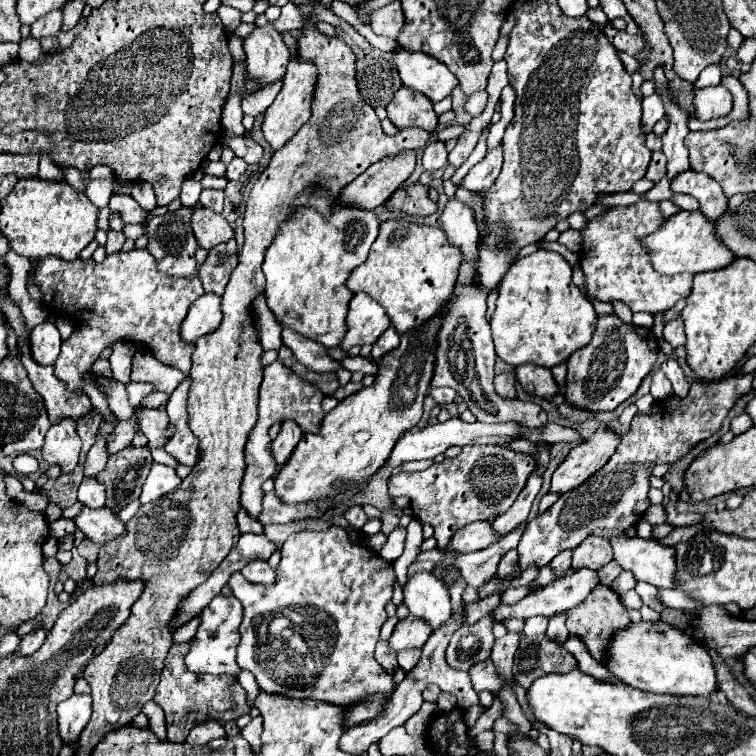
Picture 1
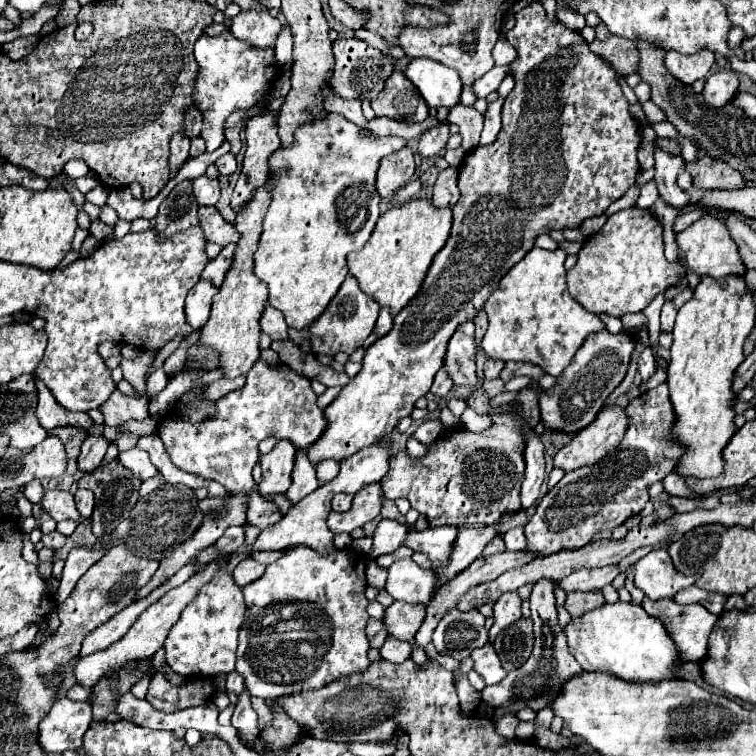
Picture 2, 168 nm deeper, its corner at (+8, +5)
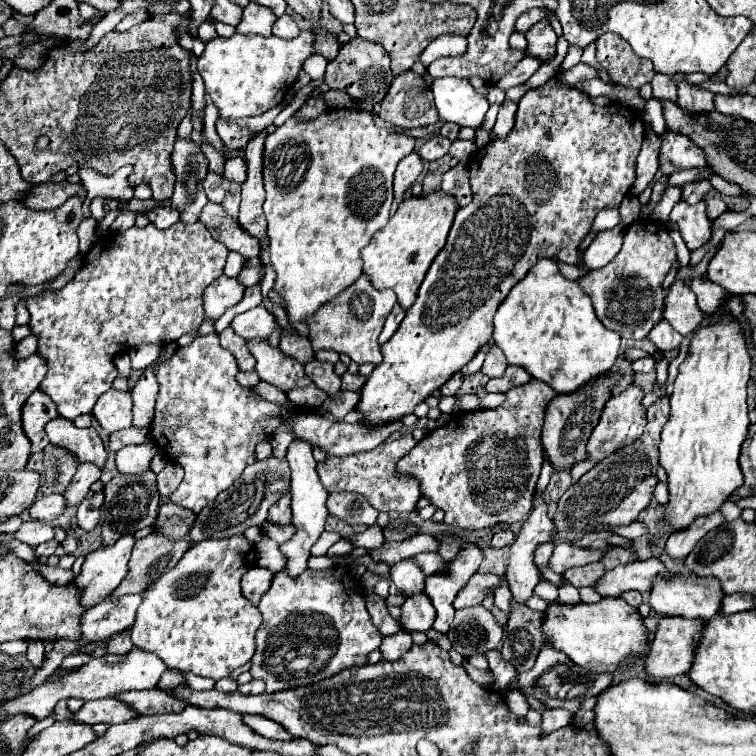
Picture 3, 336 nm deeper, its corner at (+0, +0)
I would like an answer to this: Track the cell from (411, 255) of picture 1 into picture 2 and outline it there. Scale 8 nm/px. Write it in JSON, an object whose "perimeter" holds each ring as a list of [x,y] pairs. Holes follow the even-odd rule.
{"perimeter":[[[409,199],[405,205],[385,211],[365,247],[349,253],[349,273],[369,297],[381,307],[387,305],[395,317],[419,291],[427,267],[449,237],[451,221],[451,209],[437,209],[429,199]]]}

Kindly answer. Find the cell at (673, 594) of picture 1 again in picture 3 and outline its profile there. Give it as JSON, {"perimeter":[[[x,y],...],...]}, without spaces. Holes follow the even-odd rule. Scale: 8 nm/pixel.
{"perimeter":[[[731,594],[725,596],[721,602],[721,610],[719,614],[735,614],[741,610],[751,610],[753,606],[753,596],[743,596],[743,594]]]}

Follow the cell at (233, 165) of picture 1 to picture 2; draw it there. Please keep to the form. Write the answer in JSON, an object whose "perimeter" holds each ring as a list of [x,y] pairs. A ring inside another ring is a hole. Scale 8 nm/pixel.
{"perimeter":[[[233,153],[221,155],[221,157],[215,161],[215,165],[217,165],[217,169],[219,169],[221,175],[231,175],[231,173],[235,173],[235,169],[237,169],[237,161],[235,161],[235,155],[233,155]]]}

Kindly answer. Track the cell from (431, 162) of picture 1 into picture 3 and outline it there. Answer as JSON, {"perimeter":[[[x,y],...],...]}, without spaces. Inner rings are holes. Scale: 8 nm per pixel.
{"perimeter":[[[437,134],[437,136],[429,138],[429,140],[421,146],[419,156],[425,158],[425,160],[429,160],[429,162],[431,162],[431,160],[439,160],[439,158],[443,158],[443,156],[449,152],[449,146],[451,146],[451,140],[445,138],[445,136],[441,136],[441,134]]]}

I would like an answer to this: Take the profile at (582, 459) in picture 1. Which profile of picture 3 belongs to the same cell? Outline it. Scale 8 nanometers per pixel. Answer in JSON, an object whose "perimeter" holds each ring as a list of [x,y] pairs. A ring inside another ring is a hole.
{"perimeter":[[[629,386],[625,392],[621,392],[617,396],[611,396],[611,400],[603,408],[599,424],[595,426],[595,430],[593,430],[591,438],[589,438],[587,460],[601,462],[609,454],[613,454],[615,450],[625,448],[627,444],[633,444],[643,434],[647,418],[645,418],[645,408],[643,408],[641,400],[643,400],[643,392],[639,388],[635,388],[635,386]]]}

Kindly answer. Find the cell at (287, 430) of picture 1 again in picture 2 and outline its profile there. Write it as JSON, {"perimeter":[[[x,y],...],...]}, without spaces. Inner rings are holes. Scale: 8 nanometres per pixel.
{"perimeter":[[[287,439],[277,441],[275,449],[261,457],[261,469],[263,479],[257,483],[259,495],[265,495],[265,499],[273,499],[275,495],[281,495],[291,485],[291,471],[295,461],[295,445]]]}

